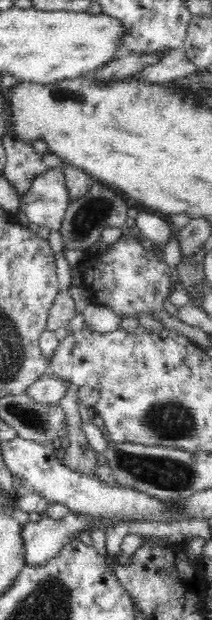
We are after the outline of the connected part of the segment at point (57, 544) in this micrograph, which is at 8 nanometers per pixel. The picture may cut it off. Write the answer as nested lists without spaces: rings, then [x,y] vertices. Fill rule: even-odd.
[[[69,512],[62,519],[50,523],[43,514],[40,520],[22,525],[25,563],[30,566],[44,565],[74,537],[82,537],[92,525],[90,514]]]

